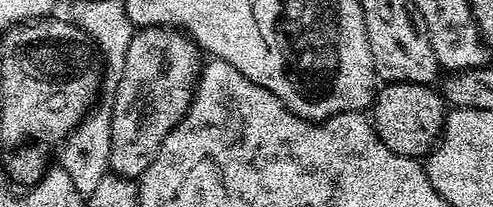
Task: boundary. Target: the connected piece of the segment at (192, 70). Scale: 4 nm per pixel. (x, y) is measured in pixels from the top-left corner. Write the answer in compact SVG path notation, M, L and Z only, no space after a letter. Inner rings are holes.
M142 28L136 30L130 42L123 66L123 72L117 77L114 100L111 109L111 154L110 170L118 176L128 179L139 179L145 170L154 162L162 142L166 142L166 134L182 122L186 110L196 90L196 81L200 78L202 53L195 40L177 32L174 28Z

